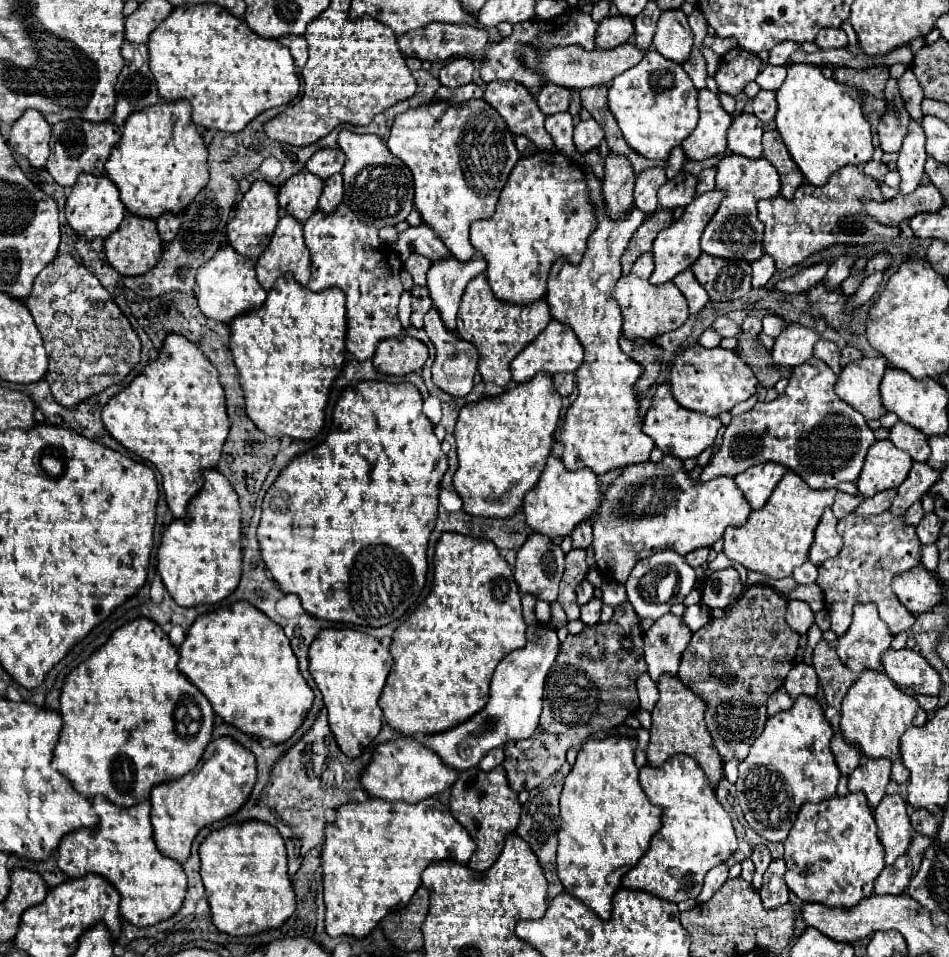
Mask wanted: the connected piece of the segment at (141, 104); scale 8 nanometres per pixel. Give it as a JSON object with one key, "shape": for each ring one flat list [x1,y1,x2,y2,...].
{"shape":[[124,40,122,58,124,58,124,68,116,80,118,104,114,112,114,122,118,126,126,122,126,116,130,116,130,112,156,104,160,100,154,76,148,68,146,44]]}

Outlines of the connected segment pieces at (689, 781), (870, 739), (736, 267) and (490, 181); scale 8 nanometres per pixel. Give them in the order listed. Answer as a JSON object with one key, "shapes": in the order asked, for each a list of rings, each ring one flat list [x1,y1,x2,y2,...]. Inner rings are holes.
{"shapes":[[[676,754,676,756,668,758,666,764,658,766,658,768,654,768,650,764,642,766,640,768,640,784,642,784,648,800,652,804,662,806,662,810,664,810,662,812,662,828,652,838,650,848,646,850,642,860,622,878,622,886,650,892,650,894,660,896,664,900,670,900,674,904,688,900,688,898,696,898,702,890,702,882,704,882,706,872,710,868,714,868,716,864,726,862,738,848,736,832,734,832,734,826,730,822,730,816,722,808,722,804,718,802,714,788,710,788,712,784,708,782,700,764,696,764,694,758,690,758,686,754]],[[862,670,858,680,846,692,842,700,842,720,840,728,846,740,860,742,860,750,872,758,888,758,892,760,892,780,898,784,908,782,910,772,900,760,900,736,906,728,926,724,928,714,920,708,916,698,902,694,900,688,892,684,892,680,878,670]],[[700,254,692,266,692,272,714,302,738,300,752,288,750,264,746,260,712,258,708,254]],[[432,100,428,104,420,104,418,108,410,108,404,114,398,114,386,144,394,156,404,160,414,176,414,206,422,214,422,220,442,238,456,260,470,260,474,248,468,240,468,228,474,220,490,218,494,214,504,182,520,158,514,136,502,116,486,100,466,100,458,104]]]}

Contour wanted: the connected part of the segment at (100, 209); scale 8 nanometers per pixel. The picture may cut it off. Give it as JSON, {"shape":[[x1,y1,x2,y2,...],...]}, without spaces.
{"shape":[[82,172,66,198,68,224,72,226,72,230,76,230,80,236,86,236,88,240,110,236,114,230,118,230,124,214,126,214,126,208,120,202,120,192,106,174,94,176,94,174]]}

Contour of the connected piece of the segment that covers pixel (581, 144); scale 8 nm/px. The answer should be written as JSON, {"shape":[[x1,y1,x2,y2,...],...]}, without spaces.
{"shape":[[594,118,580,120,574,126,574,144,578,150,592,150,600,144,602,138,604,138,604,132]]}

